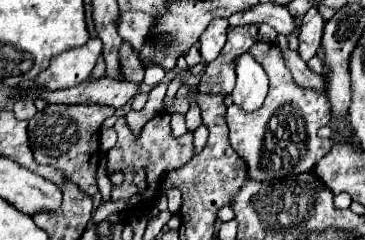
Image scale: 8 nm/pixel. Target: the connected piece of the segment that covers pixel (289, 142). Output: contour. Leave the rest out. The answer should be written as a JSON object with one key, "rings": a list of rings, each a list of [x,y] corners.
{"rings":[[[254,43],[250,55],[264,67],[270,79],[270,91],[264,105],[257,111],[247,113],[237,105],[227,108],[226,121],[229,141],[237,154],[246,161],[248,177],[254,181],[286,179],[314,169],[314,165],[330,151],[332,141],[320,139],[316,131],[328,125],[328,97],[320,91],[304,89],[294,83],[292,75],[280,59],[276,43]]]}

